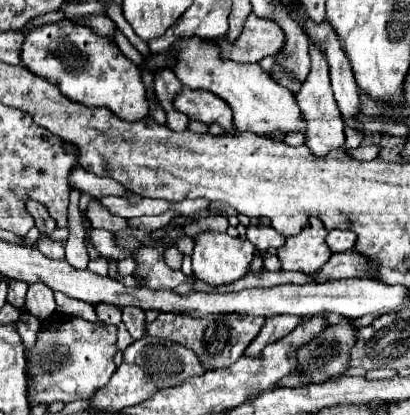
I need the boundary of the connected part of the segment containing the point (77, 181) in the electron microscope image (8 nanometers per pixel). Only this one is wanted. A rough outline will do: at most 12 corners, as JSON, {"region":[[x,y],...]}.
{"region":[[81,167],[69,173],[69,187],[95,199],[129,195],[121,183]]}

